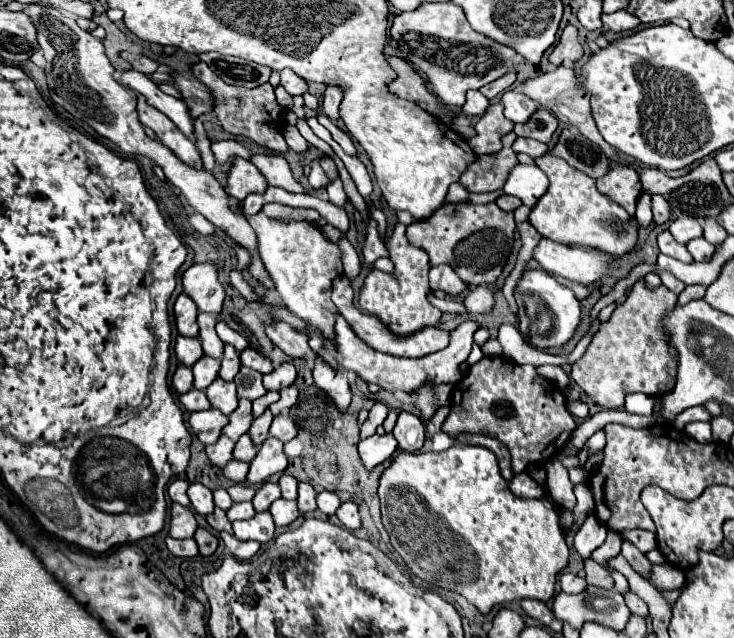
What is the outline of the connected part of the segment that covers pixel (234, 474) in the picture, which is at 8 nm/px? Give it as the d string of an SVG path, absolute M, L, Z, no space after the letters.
M230 460L224 468L222 468L222 474L232 480L232 482L244 482L246 480L246 474L248 474L248 464L246 462L236 462L236 460Z

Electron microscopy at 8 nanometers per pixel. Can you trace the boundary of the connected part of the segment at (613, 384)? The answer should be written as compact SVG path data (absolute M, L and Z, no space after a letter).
M640 278L628 292L628 298L616 306L610 320L604 322L588 344L584 356L572 364L570 378L580 390L602 408L622 408L624 396L630 392L644 392L648 396L664 396L676 382L674 350L668 346L662 328L662 316L676 304L676 294L666 286L646 288Z

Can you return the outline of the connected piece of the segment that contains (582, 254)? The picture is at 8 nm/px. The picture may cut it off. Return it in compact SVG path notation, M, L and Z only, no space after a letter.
M542 238L534 248L534 260L550 274L576 280L584 286L596 284L608 272L608 260L604 252L586 250L578 246L564 246Z

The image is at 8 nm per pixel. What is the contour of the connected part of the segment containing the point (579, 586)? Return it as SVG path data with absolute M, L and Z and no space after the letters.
M560 574L558 582L560 582L562 592L568 592L568 594L580 594L580 590L584 590L586 586L586 580L576 574Z

